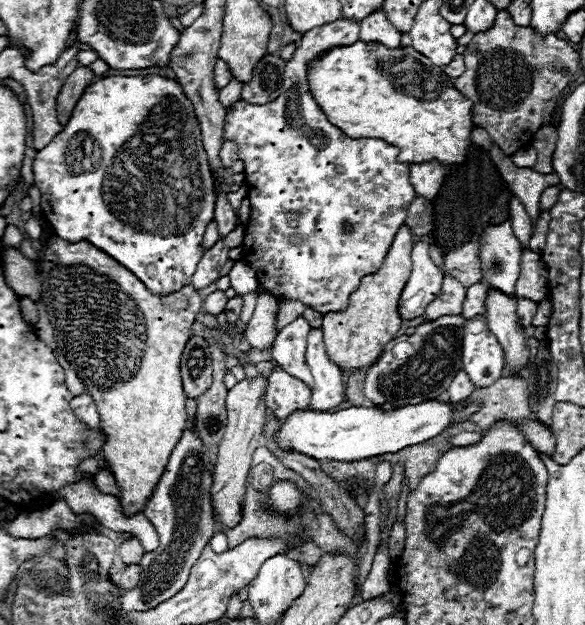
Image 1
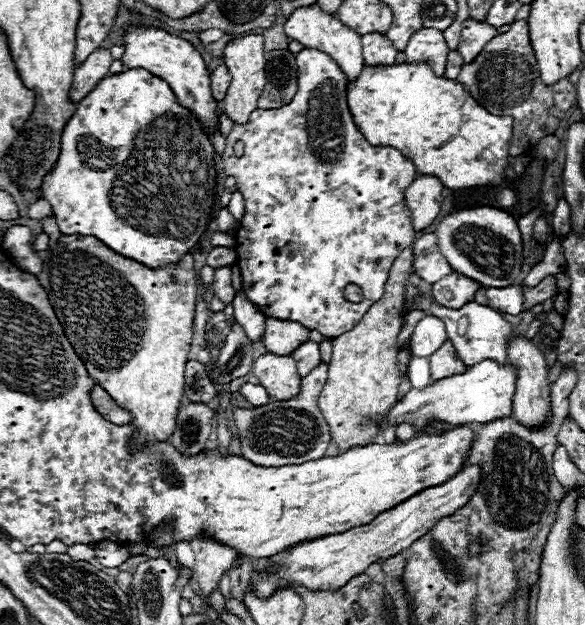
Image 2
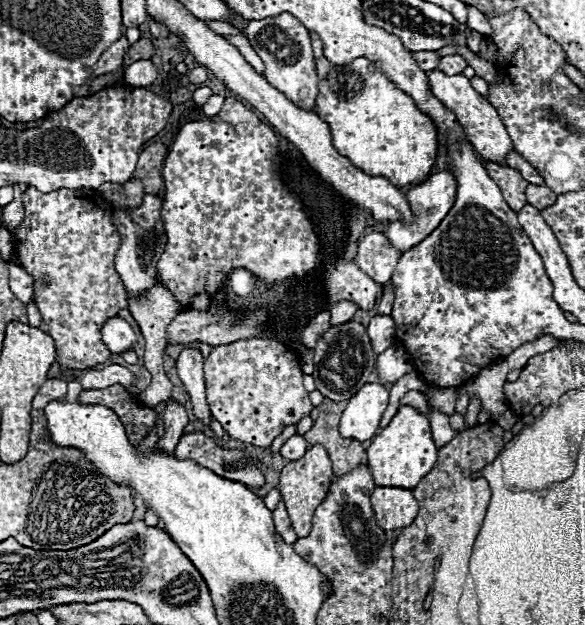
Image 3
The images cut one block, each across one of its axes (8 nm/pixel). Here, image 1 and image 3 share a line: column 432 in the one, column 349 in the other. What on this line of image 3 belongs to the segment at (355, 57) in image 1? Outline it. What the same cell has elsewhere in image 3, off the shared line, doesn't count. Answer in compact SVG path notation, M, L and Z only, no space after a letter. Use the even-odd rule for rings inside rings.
M356 58L348 66L334 66L326 80L318 84L320 94L316 98L316 112L330 124L334 146L344 154L356 168L368 176L384 176L394 186L402 188L408 184L422 184L430 178L438 158L438 130L430 116L422 114L414 100L396 90L396 86L366 58Z

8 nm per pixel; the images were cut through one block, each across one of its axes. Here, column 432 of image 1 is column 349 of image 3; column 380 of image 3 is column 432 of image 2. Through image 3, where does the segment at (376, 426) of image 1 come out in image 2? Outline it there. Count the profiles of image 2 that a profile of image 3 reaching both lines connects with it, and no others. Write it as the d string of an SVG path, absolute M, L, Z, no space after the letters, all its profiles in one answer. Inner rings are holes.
M482 360L464 374L454 374L444 380L434 382L422 392L410 390L398 404L394 404L388 416L380 422L380 428L386 424L414 422L420 430L422 424L436 418L452 426L464 424L484 424L496 418L508 418L512 414L512 398L516 390L516 368L512 364L498 364L496 360Z

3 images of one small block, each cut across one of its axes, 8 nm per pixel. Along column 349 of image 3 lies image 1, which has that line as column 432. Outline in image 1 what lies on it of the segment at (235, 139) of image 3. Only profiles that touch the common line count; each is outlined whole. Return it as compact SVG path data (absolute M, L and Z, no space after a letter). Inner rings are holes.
M416 242L412 248L412 272L398 300L398 314L402 320L412 320L424 314L426 306L438 296L442 288L442 272L432 262L426 242Z

